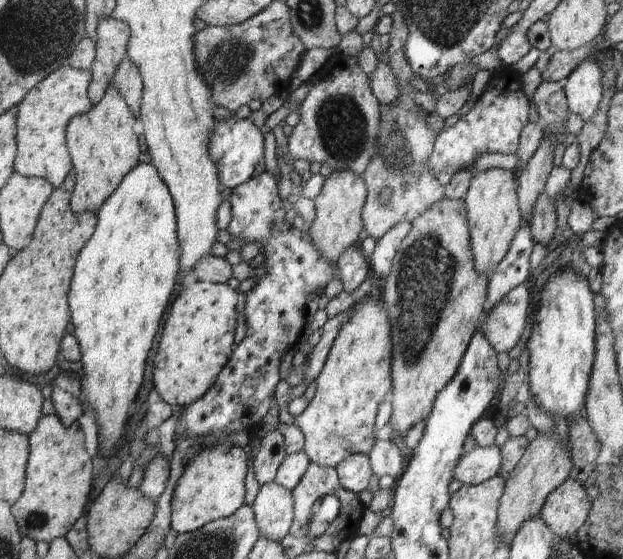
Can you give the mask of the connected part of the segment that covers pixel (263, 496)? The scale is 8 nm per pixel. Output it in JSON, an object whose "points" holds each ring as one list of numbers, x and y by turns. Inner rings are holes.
{"points":[[275,481,260,485,251,507,262,537,279,543,288,534,294,518,291,490]]}

